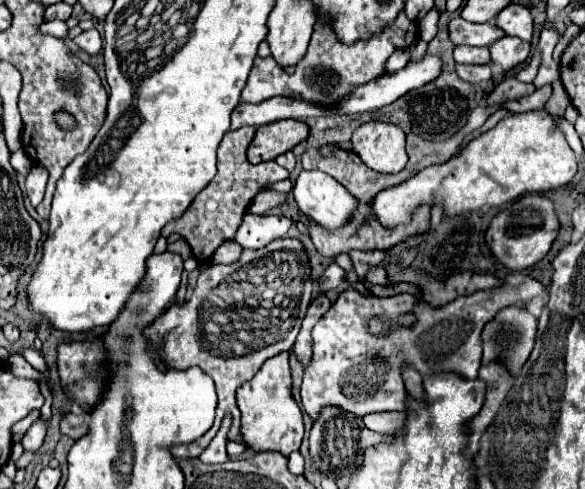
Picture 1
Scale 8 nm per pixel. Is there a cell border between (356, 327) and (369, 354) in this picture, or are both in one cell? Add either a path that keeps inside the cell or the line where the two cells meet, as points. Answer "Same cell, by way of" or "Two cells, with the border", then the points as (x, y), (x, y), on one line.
Same cell, by way of (370, 345)

